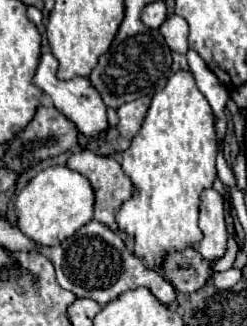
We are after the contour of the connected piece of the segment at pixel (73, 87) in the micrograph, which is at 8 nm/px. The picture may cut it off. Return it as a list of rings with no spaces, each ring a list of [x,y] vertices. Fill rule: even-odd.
[[[43,53],[41,61],[39,61],[39,67],[37,67],[37,73],[33,77],[33,83],[53,99],[53,105],[65,117],[69,117],[77,125],[79,133],[83,133],[83,135],[99,135],[99,131],[107,131],[107,127],[109,127],[109,123],[107,123],[107,107],[105,107],[101,95],[89,83],[89,79],[75,77],[75,79],[69,79],[69,81],[61,81],[61,79],[57,79],[57,67],[59,67],[57,59],[51,53]]]

